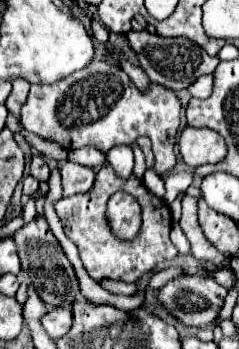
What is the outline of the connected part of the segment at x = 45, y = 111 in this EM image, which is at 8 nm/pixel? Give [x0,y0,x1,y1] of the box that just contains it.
[22,60,180,174]

